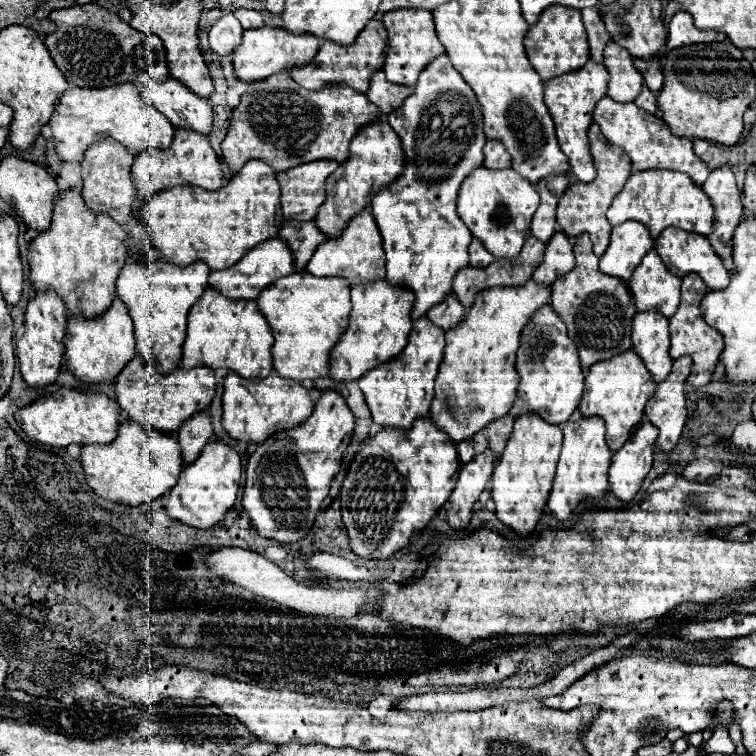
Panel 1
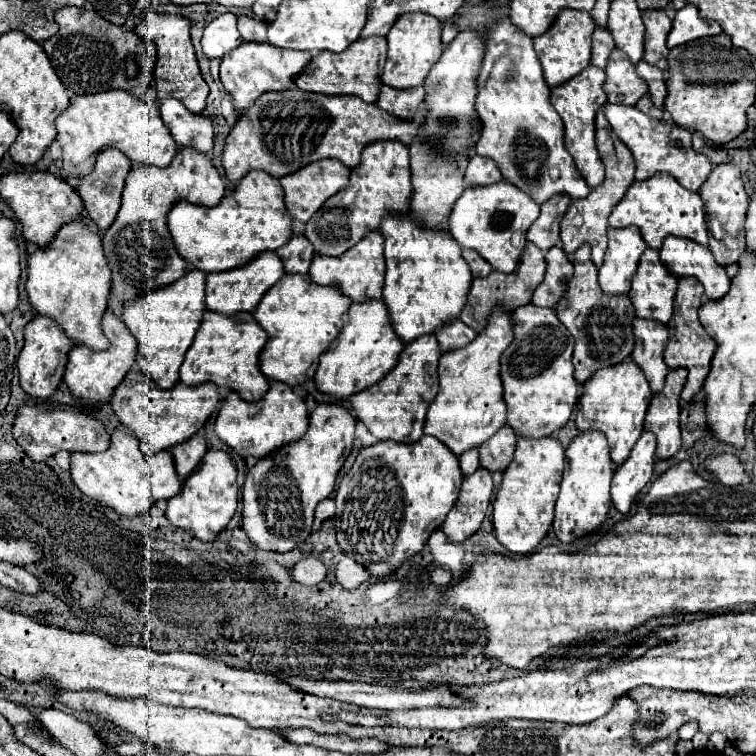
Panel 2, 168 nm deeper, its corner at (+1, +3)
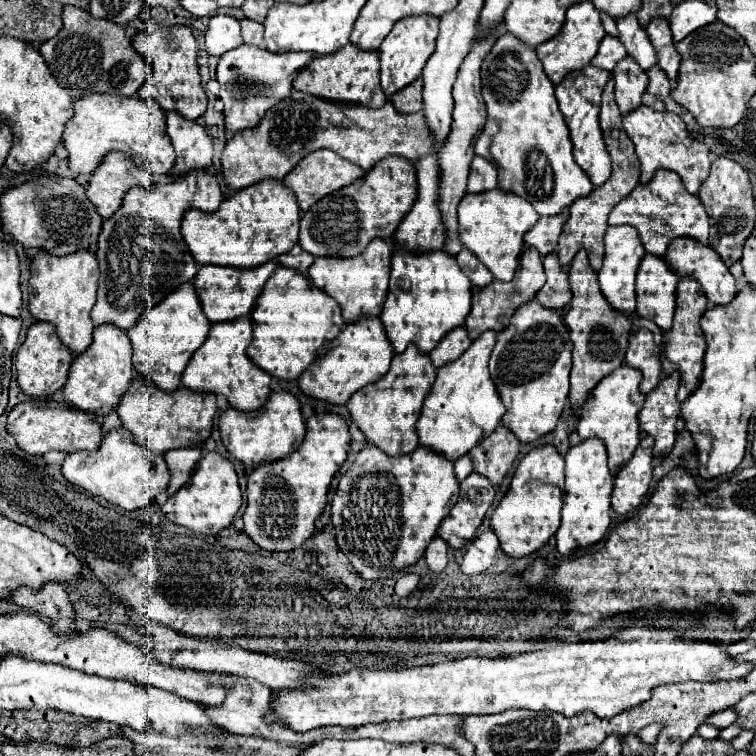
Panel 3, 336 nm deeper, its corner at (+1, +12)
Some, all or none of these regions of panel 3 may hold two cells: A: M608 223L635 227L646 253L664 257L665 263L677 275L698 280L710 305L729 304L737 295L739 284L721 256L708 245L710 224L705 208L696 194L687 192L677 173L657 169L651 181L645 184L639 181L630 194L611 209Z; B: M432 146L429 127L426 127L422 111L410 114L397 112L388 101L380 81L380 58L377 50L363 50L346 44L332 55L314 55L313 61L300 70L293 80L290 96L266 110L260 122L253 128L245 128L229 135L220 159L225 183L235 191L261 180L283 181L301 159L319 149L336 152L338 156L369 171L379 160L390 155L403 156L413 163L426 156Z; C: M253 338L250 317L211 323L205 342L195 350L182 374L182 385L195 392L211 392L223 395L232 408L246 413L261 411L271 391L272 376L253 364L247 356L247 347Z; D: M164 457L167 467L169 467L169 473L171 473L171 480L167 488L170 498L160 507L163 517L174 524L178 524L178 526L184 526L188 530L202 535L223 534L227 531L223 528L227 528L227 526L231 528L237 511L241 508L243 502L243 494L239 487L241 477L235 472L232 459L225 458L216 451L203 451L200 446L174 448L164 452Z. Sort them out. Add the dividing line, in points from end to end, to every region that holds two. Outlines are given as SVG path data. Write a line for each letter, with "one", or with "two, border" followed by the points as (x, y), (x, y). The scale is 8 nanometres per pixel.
A: two, border (707, 245), (700, 243), (693, 237), (680, 235), (668, 244), (664, 256)
B: two, border (293, 89), (332, 101), (362, 103), (371, 107), (378, 107), (387, 101)
C: one
D: two, border (203, 451), (196, 461), (189, 476), (189, 481), (182, 484), (170, 495)

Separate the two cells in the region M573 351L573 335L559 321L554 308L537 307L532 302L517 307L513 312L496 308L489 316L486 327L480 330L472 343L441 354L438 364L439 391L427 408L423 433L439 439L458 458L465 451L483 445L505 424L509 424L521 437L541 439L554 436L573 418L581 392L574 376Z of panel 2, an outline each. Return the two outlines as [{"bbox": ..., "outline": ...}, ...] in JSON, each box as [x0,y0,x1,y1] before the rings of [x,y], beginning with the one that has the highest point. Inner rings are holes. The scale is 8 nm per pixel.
[{"bbox":[500,302,581,437],"outline":[[[531,302],[510,314],[514,338],[500,357],[506,424],[521,437],[554,436],[573,418],[581,392],[572,362],[573,335],[559,321],[554,308],[537,307]]]},{"bbox":[423,308,513,458],"outline":[[[500,308],[491,313],[489,321],[477,338],[469,345],[457,349],[447,350],[441,354],[438,364],[439,391],[435,399],[429,404],[423,426],[423,433],[435,437],[452,451],[458,458],[469,449],[478,448],[488,441],[501,426],[506,424],[506,406],[503,385],[500,377],[500,357],[513,341],[513,324],[510,312]]]}]

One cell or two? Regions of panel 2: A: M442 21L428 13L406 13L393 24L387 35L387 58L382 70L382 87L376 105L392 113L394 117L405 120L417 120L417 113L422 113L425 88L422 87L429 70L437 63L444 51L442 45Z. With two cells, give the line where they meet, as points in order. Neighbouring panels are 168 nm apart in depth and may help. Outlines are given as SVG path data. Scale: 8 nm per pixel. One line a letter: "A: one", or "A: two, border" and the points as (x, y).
A: two, border (382, 84), (384, 83), (398, 89), (411, 88), (417, 85), (421, 86)

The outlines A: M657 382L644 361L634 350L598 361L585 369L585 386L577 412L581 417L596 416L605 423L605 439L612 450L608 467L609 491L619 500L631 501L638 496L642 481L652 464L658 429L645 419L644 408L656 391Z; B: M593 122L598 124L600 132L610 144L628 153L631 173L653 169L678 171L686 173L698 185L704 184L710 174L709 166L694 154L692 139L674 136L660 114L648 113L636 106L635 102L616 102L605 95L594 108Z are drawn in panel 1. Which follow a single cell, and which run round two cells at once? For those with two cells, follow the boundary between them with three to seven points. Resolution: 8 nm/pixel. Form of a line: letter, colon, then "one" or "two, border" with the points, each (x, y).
A: two, border (644, 418), (622, 445), (612, 452)
B: one

